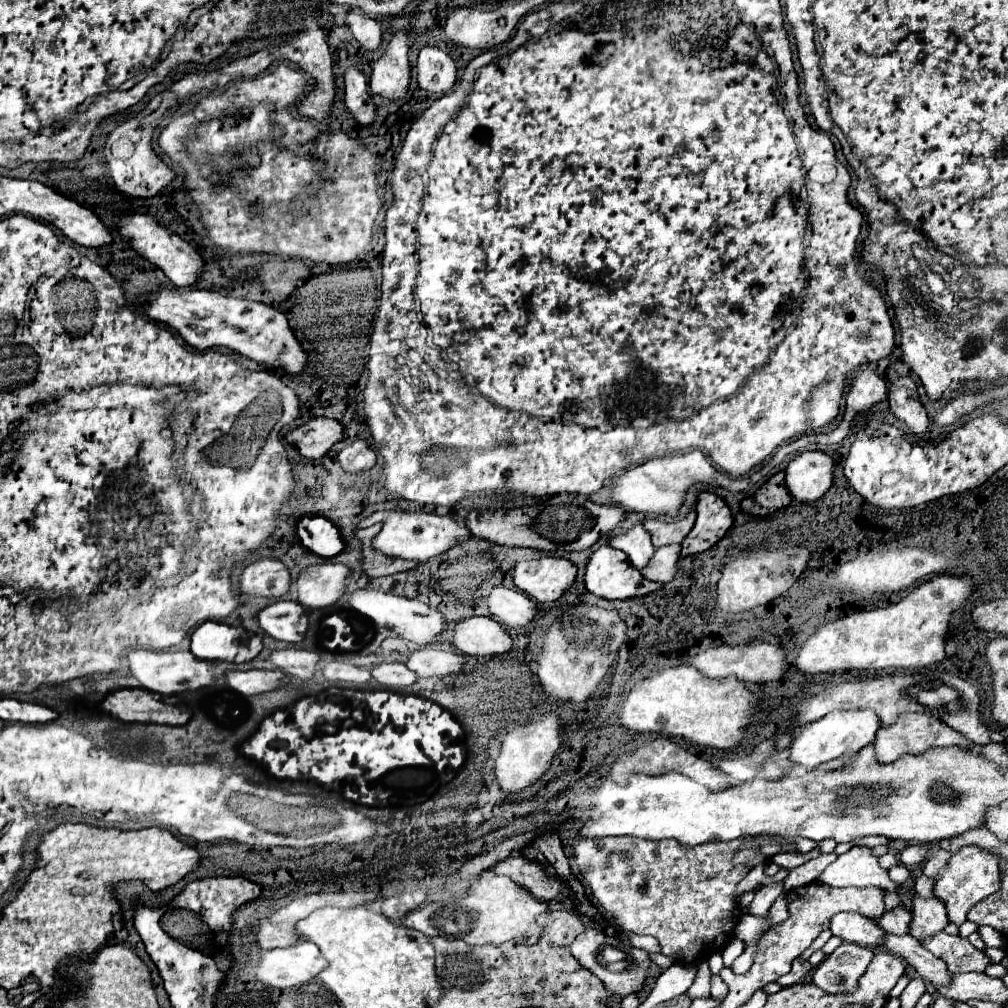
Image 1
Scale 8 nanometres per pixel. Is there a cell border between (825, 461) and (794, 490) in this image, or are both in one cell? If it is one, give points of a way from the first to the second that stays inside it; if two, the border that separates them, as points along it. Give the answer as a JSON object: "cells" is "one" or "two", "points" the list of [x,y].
{"cells":"one","points":[[815,472]]}

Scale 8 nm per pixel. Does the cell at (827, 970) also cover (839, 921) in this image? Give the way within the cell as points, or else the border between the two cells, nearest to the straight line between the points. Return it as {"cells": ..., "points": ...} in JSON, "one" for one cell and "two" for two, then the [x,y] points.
{"cells":"two","points":[[843,942],[860,944],[861,946],[868,946],[875,949]]}

